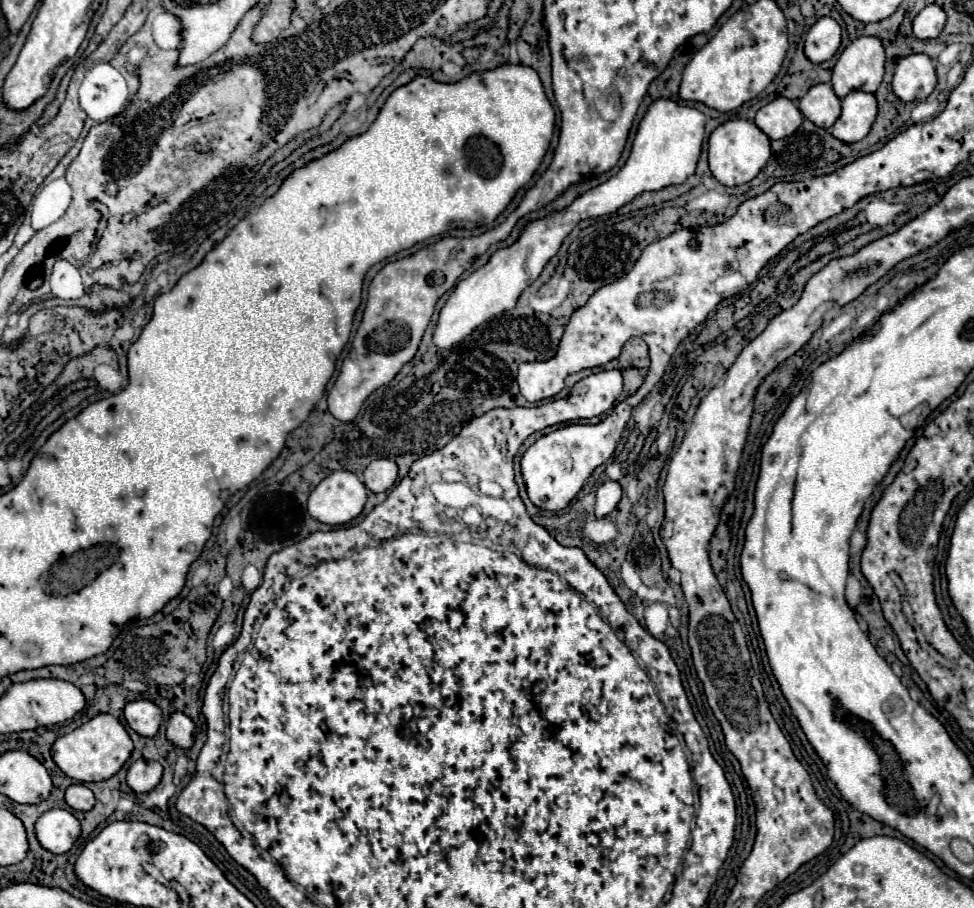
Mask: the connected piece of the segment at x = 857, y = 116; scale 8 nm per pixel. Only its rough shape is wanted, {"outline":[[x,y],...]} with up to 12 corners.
{"outline":[[852,91],[832,135],[844,143],[868,135],[876,119],[874,93]]}

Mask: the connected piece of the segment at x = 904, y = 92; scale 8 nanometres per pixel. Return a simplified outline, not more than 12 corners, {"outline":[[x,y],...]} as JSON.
{"outline":[[926,53],[898,61],[892,89],[902,101],[924,101],[936,87]]}

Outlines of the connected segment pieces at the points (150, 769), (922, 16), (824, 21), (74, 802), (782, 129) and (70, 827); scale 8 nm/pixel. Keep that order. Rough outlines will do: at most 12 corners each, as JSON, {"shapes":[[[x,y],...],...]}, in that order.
{"shapes":[[[138,759],[128,769],[136,793],[152,791],[162,779],[158,761]],[[932,3],[918,13],[912,31],[918,39],[940,35],[944,9]],[[820,17],[806,33],[804,53],[828,61],[840,47],[842,29]],[[82,783],[66,789],[66,803],[74,811],[90,811],[94,793]],[[778,97],[758,109],[754,123],[784,139],[802,123],[796,101]],[[66,809],[36,821],[36,837],[50,853],[68,853],[80,821]]]}

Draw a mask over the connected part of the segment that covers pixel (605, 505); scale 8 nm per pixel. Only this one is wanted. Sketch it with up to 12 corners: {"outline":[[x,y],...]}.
{"outline":[[604,481],[596,491],[596,517],[606,517],[620,501],[616,481]]}

